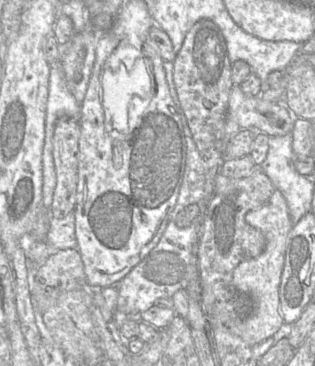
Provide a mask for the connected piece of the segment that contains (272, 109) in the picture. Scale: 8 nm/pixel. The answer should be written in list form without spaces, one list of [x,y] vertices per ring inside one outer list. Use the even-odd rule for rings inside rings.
[[[233,85],[224,127],[224,150],[241,130],[252,129],[269,137],[292,132],[295,117],[283,104],[264,101],[260,96],[245,94],[240,85]]]

